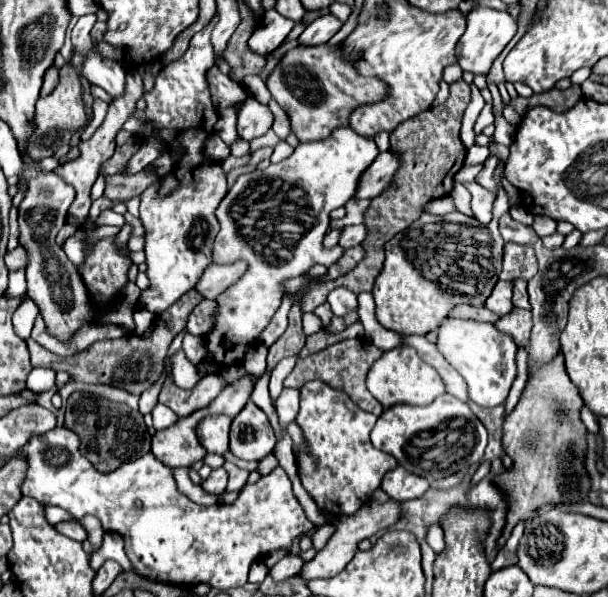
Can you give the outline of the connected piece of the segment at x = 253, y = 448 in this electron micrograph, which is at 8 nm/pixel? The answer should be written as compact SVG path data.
M251 401L233 419L229 439L229 451L245 461L261 461L275 447L275 435L267 415Z

